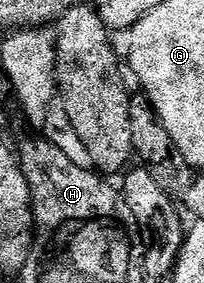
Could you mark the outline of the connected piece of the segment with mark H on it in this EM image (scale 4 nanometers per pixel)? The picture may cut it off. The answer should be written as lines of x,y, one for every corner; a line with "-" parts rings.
28,137
21,143
18,148
18,160
20,162
20,170
28,184
28,194
32,197
32,215
34,225
46,225
42,231
52,231
60,219
64,219
64,215
68,217
94,217
94,215
122,215
129,217
132,213
130,207
126,207
126,199
123,192
119,188
116,189
111,185
111,180
105,179
99,172
92,169
83,169
74,163
70,163
70,159
66,159
66,155
62,155
62,151
58,151
58,147
54,147
54,143

